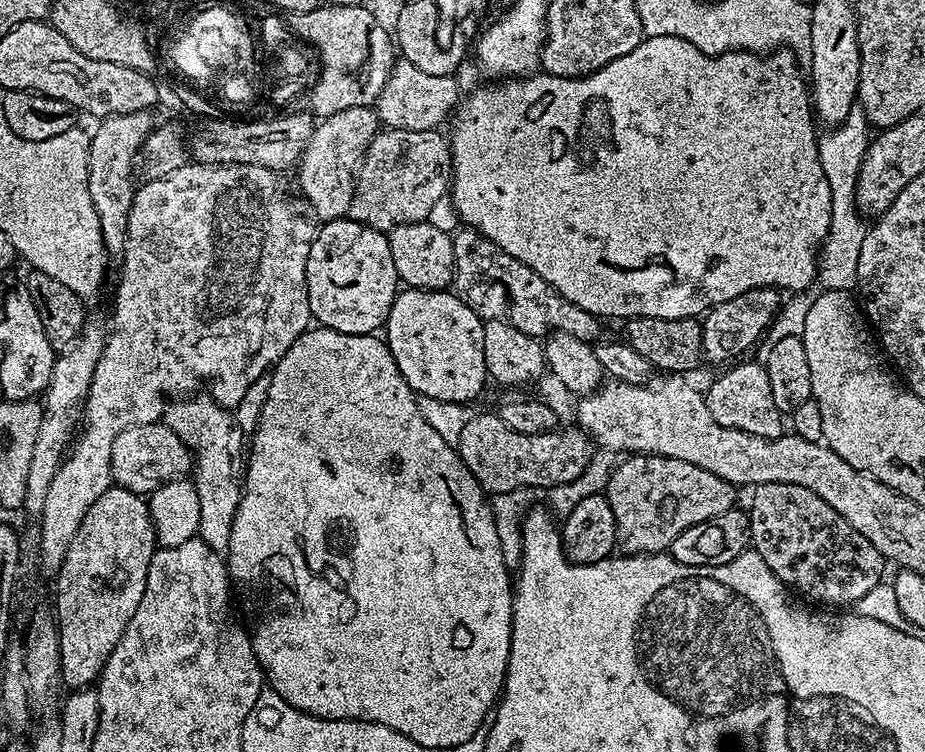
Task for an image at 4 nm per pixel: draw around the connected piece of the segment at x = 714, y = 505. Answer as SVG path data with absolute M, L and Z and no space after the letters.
M632 454L627 462L614 469L606 489L610 510L614 510L616 519L619 551L624 554L667 553L674 538L678 538L682 530L690 530L690 526L698 526L698 522L706 522L718 514L730 511L737 503L736 492L733 484L718 478L718 474L710 474L710 470L702 470L690 462L682 462L669 456Z

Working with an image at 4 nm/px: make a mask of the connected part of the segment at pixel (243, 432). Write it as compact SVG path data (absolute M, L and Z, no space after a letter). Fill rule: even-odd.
M267 379L246 390L246 398L234 409L221 408L211 395L192 394L169 403L163 417L194 457L194 483L198 490L200 530L198 538L214 551L224 554L230 542L230 526L238 514L238 502L244 493L244 471L248 469L248 449L262 414L268 393Z

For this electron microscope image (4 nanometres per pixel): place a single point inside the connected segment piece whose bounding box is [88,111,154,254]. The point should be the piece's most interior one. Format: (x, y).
(115, 146)

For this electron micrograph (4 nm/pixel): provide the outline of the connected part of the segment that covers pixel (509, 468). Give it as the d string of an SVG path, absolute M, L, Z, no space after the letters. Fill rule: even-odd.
M477 411L462 429L458 451L466 470L474 474L485 493L495 494L519 488L547 490L574 481L590 462L594 441L579 426L560 426L542 434L518 434L495 411Z

